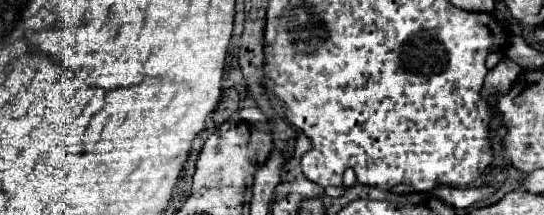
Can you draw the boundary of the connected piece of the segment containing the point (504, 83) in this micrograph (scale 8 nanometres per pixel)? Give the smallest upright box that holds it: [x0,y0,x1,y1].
[484,57,522,93]

